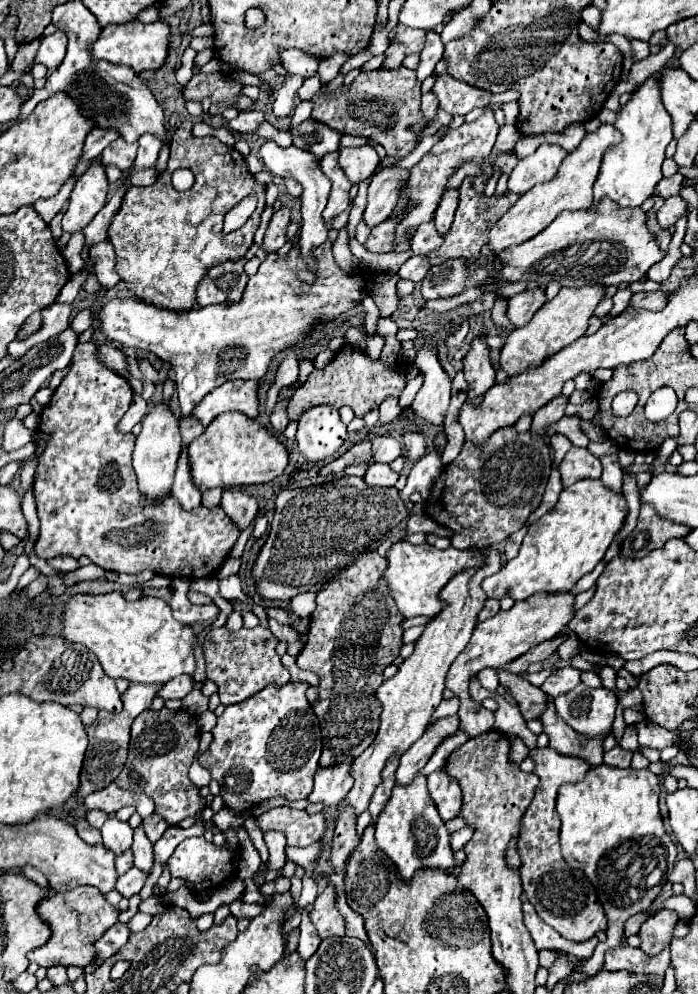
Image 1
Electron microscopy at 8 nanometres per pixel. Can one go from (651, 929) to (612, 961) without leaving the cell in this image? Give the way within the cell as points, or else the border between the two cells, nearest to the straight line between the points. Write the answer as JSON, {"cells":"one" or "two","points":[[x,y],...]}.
{"cells":"two","points":[[640,947],[646,954],[648,954],[648,956],[657,956],[658,954],[661,954],[664,950],[669,948]]}

